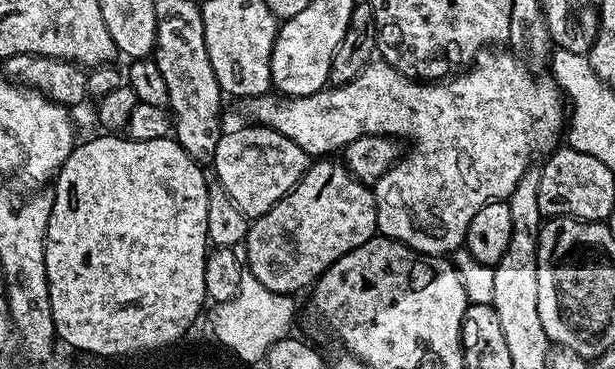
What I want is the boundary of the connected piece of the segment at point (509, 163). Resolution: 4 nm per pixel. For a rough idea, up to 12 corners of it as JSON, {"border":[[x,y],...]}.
{"border":[[509,49],[437,84],[372,60],[343,86],[245,99],[311,156],[410,142],[378,234],[465,243],[564,134],[564,95]]}

